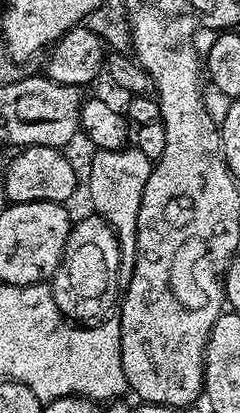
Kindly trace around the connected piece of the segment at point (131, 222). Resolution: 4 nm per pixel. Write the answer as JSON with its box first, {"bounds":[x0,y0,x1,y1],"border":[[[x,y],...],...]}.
{"bounds":[89,147,154,279],"border":[[[124,147],[117,150],[98,149],[91,166],[89,190],[92,194],[94,211],[115,231],[119,239],[119,271],[121,277],[128,279],[135,270],[136,263],[136,227],[139,222],[139,207],[143,200],[143,189],[147,186],[148,176],[151,175],[154,162],[143,155],[136,147]]]}

